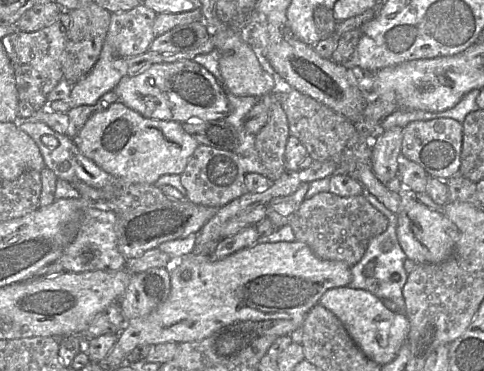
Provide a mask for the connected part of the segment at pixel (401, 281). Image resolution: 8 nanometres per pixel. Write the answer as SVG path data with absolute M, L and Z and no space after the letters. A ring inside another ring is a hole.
M365 192L365 199L380 213L382 213L388 221L387 228L381 234L373 236L362 256L362 259L351 268L352 280L348 287L352 289L362 289L374 294L380 300L389 299L393 301L398 312L405 314L405 301L402 289L407 281L408 272L404 269L404 263L407 260L406 254L403 252L397 238L397 214L394 214L384 206L374 195ZM390 241L391 249L384 251L384 243Z

